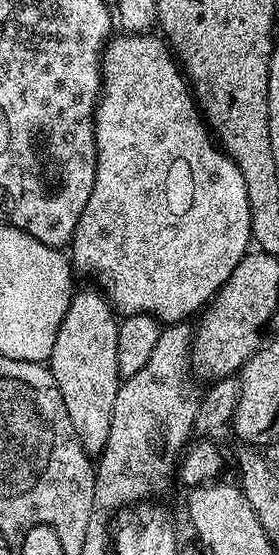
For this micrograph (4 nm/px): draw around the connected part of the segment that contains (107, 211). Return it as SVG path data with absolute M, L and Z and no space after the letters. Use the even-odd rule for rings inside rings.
M120 33L118 36L112 37L107 43L106 50L103 51L103 89L101 97L95 108L95 147L97 148L97 168L95 169L95 179L93 180L93 192L89 196L89 204L85 204L85 212L81 212L81 220L77 222L75 235L72 236L69 243L69 261L76 271L79 270L89 277L95 278L94 285L98 287L102 293L106 294L107 301L120 315L128 314L151 314L159 319L163 324L183 324L188 321L190 314L198 315L212 301L220 288L229 280L230 273L237 267L238 262L248 254L249 247L252 245L251 237L251 217L249 216L249 192L245 188L245 176L241 176L241 168L237 168L237 164L217 145L216 139L209 133L209 127L195 101L195 95L189 85L188 79L185 77L184 71L181 69L180 63L177 61L176 55L169 49L168 43L162 37L156 36L154 33L146 34L128 34Z

